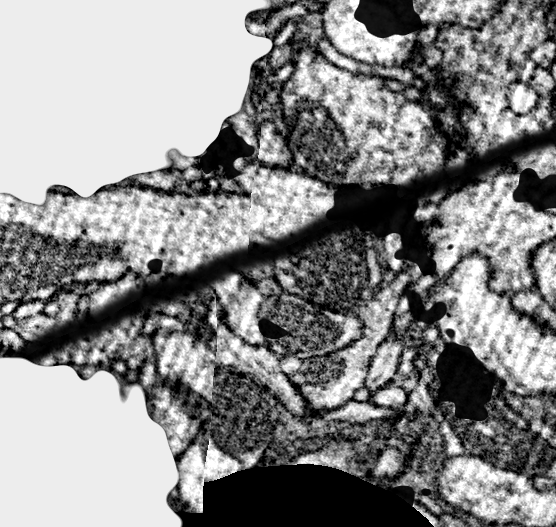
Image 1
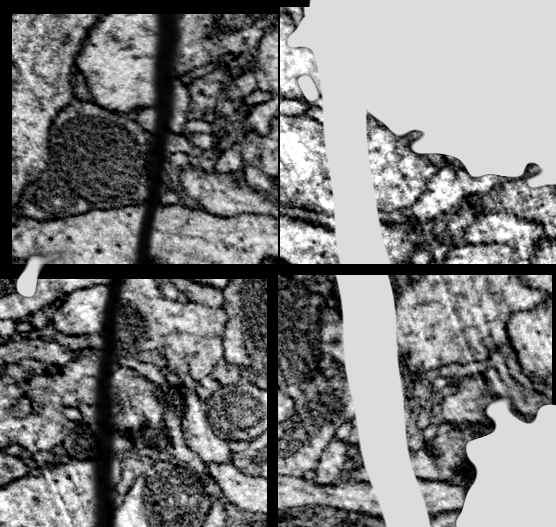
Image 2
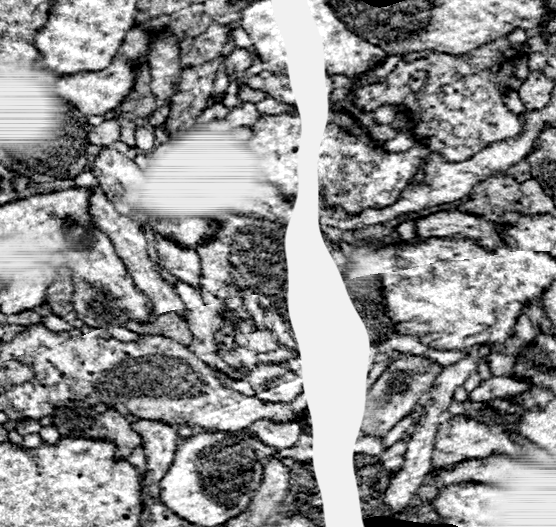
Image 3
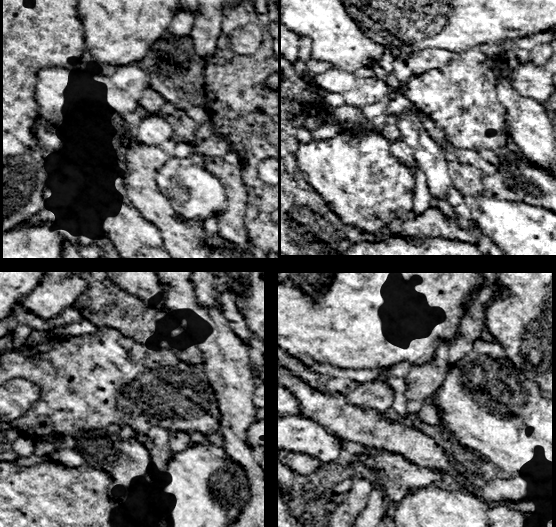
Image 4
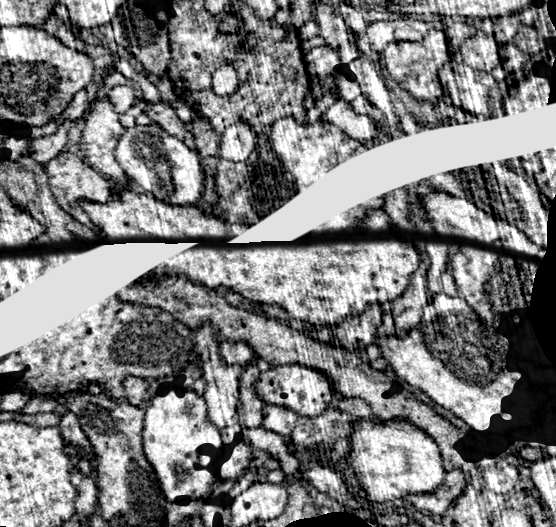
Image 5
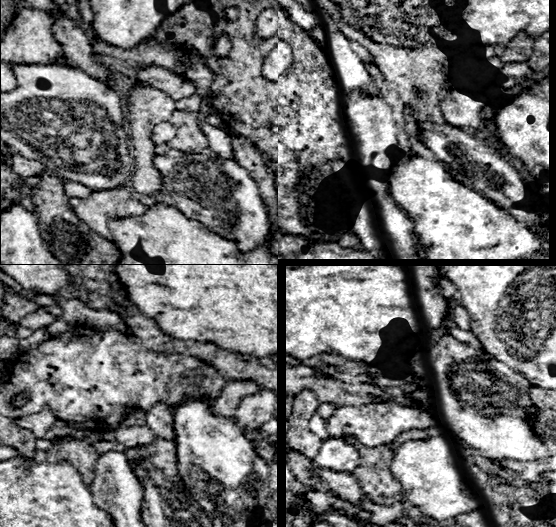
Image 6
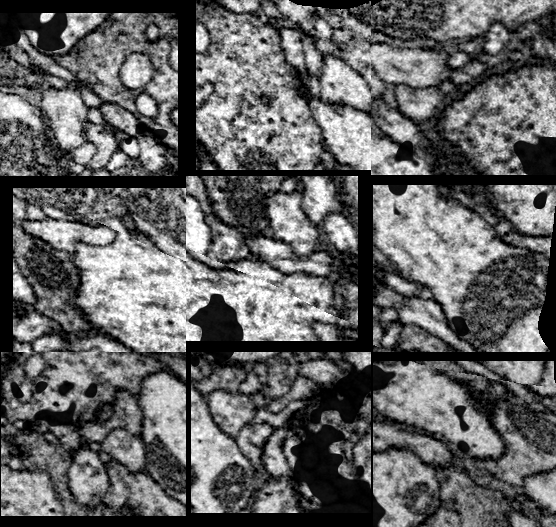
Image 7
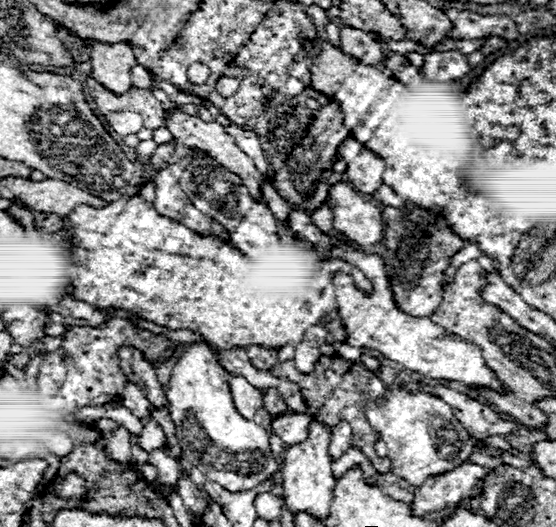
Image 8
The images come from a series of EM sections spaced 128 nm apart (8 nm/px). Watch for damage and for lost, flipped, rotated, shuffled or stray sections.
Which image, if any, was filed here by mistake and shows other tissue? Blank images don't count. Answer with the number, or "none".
none

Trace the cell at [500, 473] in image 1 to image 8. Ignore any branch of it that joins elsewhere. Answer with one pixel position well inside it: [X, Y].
[424, 440]

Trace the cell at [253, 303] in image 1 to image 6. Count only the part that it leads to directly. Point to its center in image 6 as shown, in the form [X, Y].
[335, 453]

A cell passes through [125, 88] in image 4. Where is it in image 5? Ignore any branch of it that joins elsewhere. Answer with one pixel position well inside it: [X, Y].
[30, 79]

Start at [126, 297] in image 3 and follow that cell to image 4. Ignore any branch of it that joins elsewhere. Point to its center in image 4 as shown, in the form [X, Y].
[139, 241]

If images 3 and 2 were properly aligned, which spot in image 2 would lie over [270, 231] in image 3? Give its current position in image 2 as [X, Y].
[285, 241]

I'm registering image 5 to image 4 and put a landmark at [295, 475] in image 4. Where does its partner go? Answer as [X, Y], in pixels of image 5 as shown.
[262, 430]

